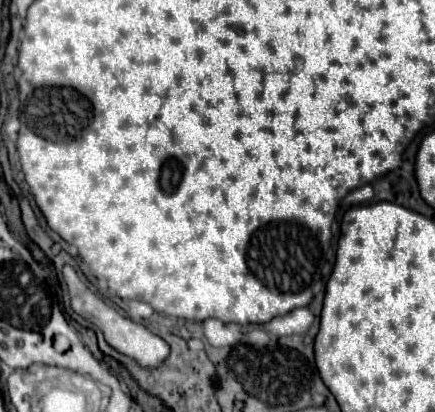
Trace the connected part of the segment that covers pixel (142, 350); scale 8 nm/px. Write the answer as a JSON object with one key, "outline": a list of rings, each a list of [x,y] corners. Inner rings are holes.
{"outline":[[[65,265],[63,277],[65,277],[67,289],[69,289],[69,295],[71,295],[71,307],[73,307],[73,311],[75,311],[77,315],[81,315],[83,319],[87,319],[89,323],[97,325],[97,327],[103,331],[105,341],[107,341],[115,351],[119,351],[119,353],[123,353],[123,355],[135,359],[137,365],[143,367],[143,369],[155,369],[155,367],[159,367],[159,365],[169,357],[169,351],[171,351],[171,349],[169,349],[169,343],[167,343],[167,341],[163,341],[159,335],[151,333],[147,327],[139,325],[139,323],[133,323],[131,319],[119,315],[113,307],[105,305],[103,299],[99,299],[91,289],[87,289],[87,285],[79,279],[79,275],[75,273],[73,267]]]}

